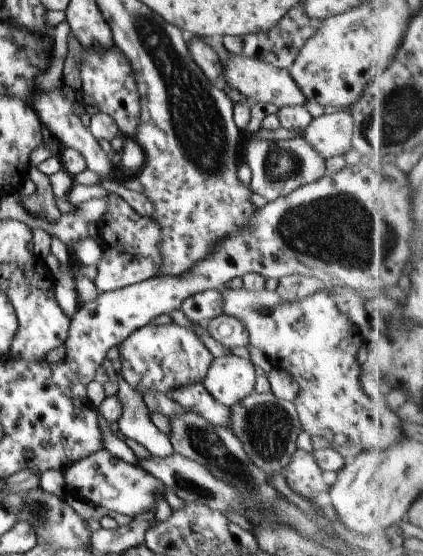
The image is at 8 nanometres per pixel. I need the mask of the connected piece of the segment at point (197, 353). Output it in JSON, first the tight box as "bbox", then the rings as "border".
{"bbox":[117,322,214,396],"border":[[[168,322],[166,325],[145,325],[122,341],[118,349],[120,361],[117,369],[126,379],[126,383],[141,394],[155,390],[170,396],[177,387],[200,383],[214,361],[209,348],[192,330],[174,322]]]}

